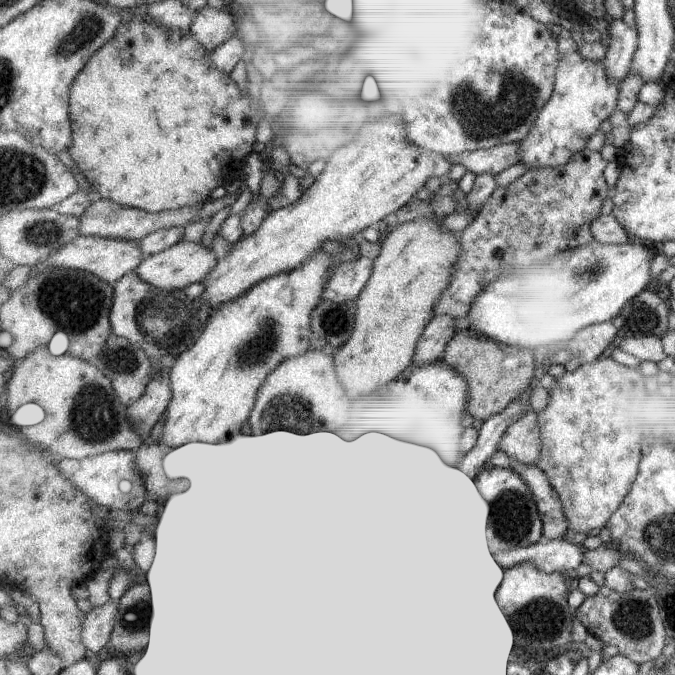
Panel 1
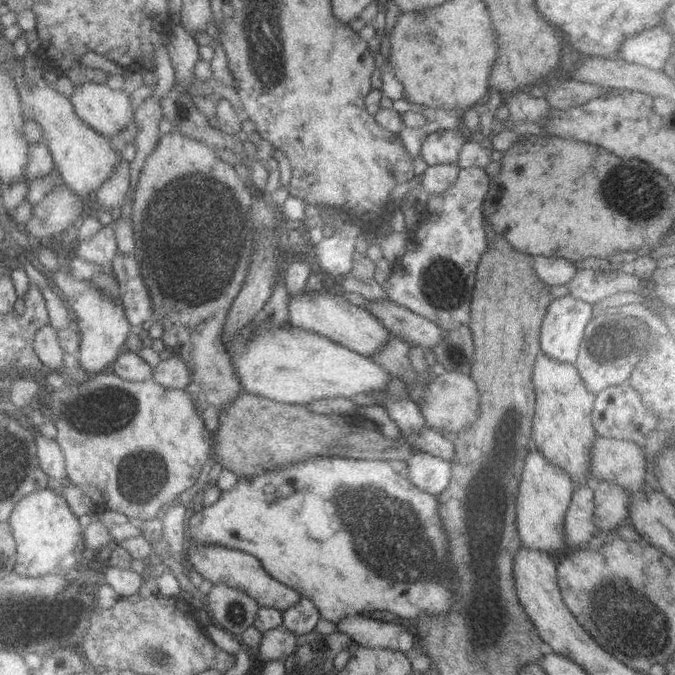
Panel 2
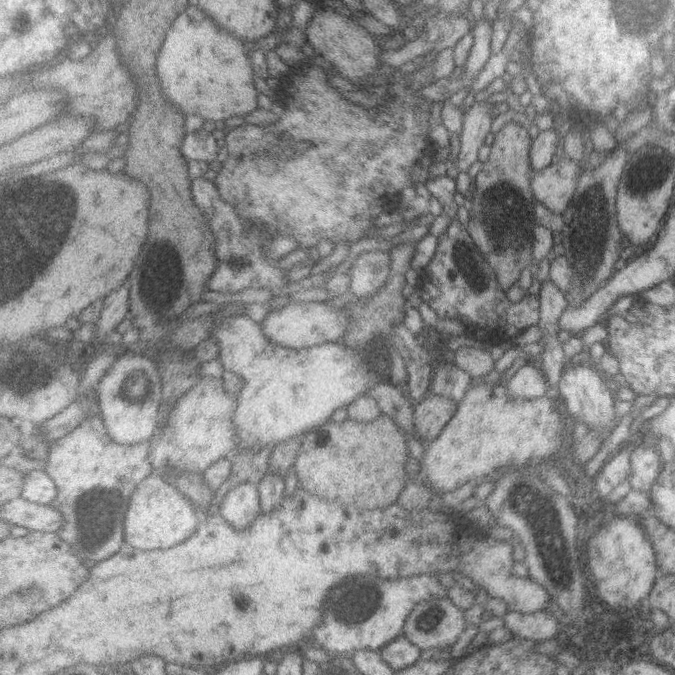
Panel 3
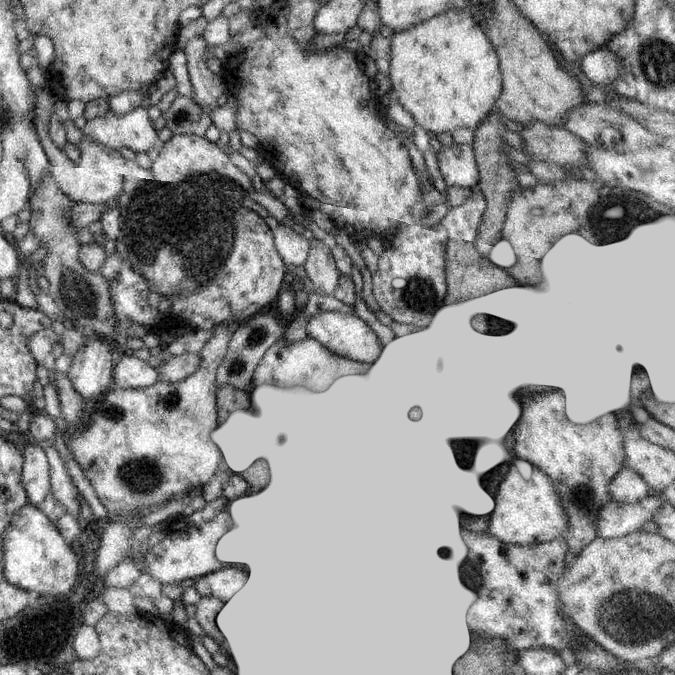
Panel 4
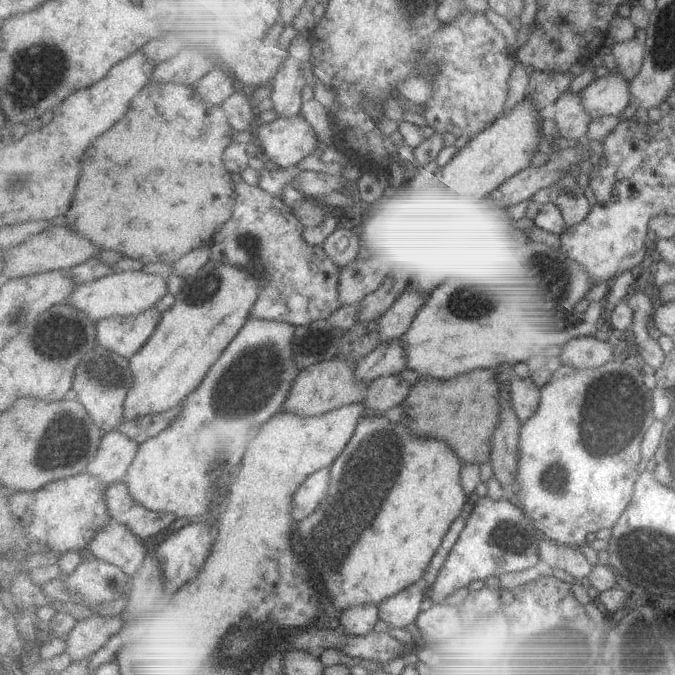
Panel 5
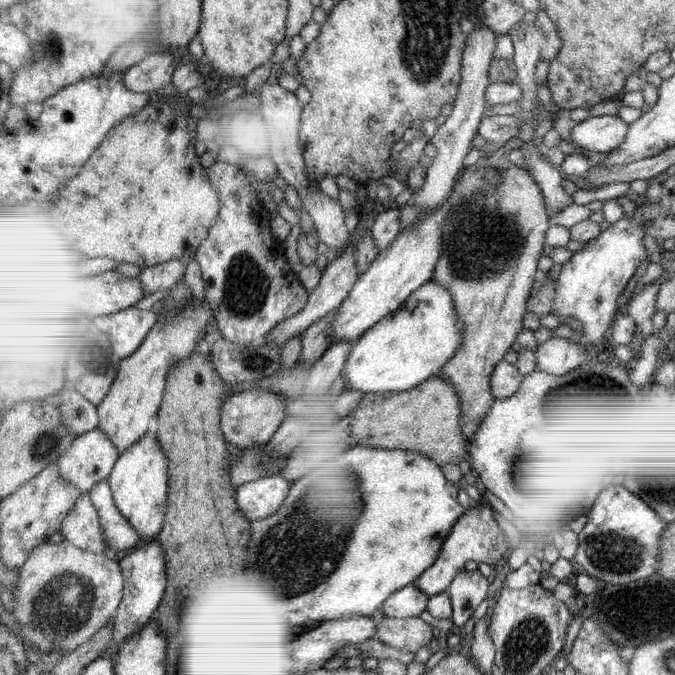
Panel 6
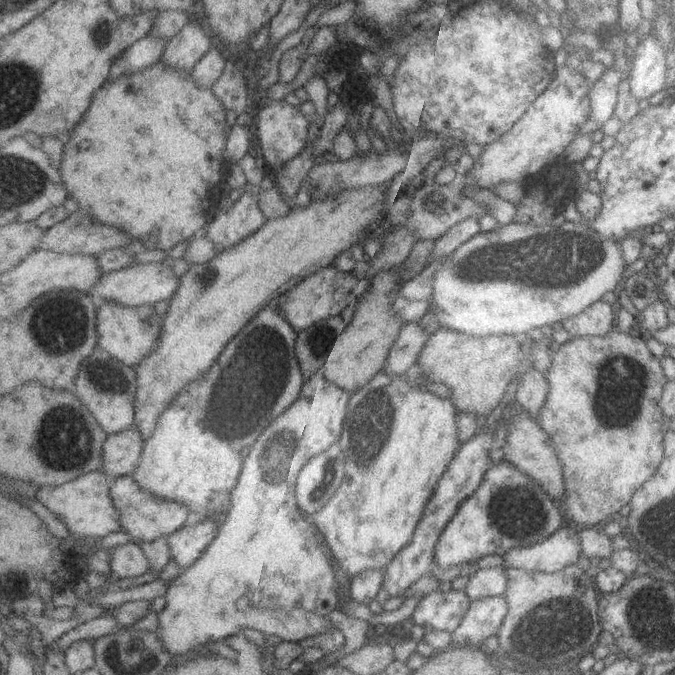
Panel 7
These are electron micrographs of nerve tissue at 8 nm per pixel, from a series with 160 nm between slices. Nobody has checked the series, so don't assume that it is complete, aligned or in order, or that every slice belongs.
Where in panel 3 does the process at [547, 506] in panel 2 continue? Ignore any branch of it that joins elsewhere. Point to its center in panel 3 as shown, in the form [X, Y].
[160, 518]

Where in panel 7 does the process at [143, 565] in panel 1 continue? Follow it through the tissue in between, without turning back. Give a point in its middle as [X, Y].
[129, 560]

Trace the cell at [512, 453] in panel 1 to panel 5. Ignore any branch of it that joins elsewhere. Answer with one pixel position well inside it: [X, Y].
[525, 396]

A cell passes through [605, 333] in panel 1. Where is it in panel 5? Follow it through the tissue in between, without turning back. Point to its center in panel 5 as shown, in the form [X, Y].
[583, 353]

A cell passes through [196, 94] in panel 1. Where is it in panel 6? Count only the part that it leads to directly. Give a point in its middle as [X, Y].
[147, 193]

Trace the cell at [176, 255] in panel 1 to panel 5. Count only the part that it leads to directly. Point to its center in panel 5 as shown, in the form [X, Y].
[128, 294]

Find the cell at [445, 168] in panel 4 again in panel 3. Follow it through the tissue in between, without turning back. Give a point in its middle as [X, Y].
[202, 146]

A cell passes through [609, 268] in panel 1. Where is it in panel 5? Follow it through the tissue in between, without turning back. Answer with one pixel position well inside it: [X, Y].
[479, 319]

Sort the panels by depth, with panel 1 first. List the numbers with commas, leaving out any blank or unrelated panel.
1, 7, 5, 6, 2, 4, 3

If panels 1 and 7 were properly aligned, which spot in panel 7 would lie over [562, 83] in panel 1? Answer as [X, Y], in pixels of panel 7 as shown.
[568, 79]

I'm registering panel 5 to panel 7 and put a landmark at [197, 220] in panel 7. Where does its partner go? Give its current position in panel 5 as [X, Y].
[216, 219]

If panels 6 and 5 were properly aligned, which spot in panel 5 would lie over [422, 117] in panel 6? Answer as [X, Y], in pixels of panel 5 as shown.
[408, 107]

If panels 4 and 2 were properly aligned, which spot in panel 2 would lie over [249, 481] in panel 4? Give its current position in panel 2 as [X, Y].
[254, 476]

